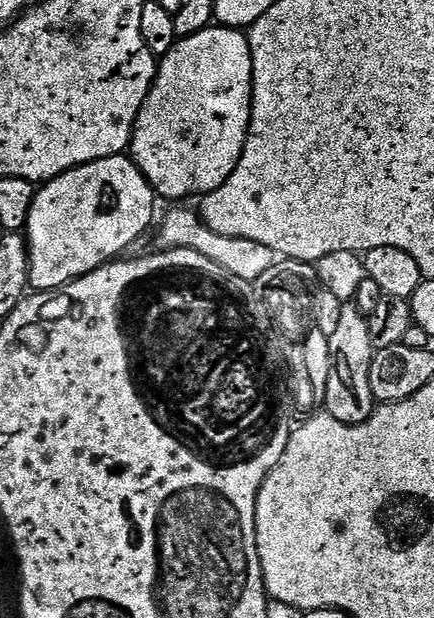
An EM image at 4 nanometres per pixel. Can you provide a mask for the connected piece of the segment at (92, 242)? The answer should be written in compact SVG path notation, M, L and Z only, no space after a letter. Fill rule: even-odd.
M113 154L111 158L101 158L95 162L86 162L82 166L76 166L73 170L66 170L58 178L51 178L35 193L32 212L28 212L26 229L24 237L30 255L30 280L29 285L38 292L53 292L66 287L73 283L75 278L83 278L86 274L91 274L100 266L105 266L107 262L117 259L121 250L126 250L146 229L150 226L150 221L154 218L154 202L156 195L150 189L149 182L144 175L138 170L138 165L134 163L133 157L123 156L122 154Z

